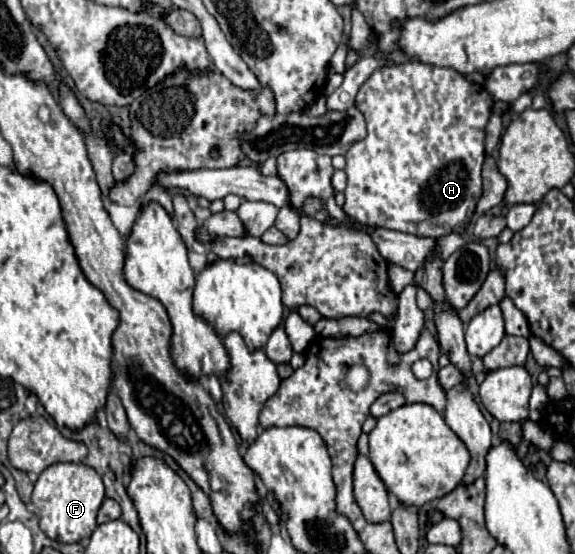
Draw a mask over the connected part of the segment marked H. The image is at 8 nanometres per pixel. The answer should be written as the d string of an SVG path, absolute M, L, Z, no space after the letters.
M404 62L400 66L382 66L382 68L374 70L370 74L370 78L360 86L358 96L356 96L356 108L366 118L368 134L364 140L354 142L350 146L350 150L346 152L346 168L344 170L348 174L348 186L344 190L344 194L346 194L344 212L362 224L408 232L408 234L416 234L416 236L444 236L454 230L466 232L466 226L472 220L472 214L476 208L476 200L480 198L480 164L484 162L484 128L486 128L488 118L492 114L492 102L494 100L492 100L490 92L482 84L474 84L474 82L466 80L460 72L456 72L452 68L428 68L428 64Z

